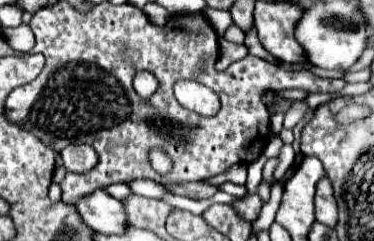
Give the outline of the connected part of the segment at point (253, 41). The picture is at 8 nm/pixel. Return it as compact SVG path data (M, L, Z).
M253 26L251 30L246 33L244 44L247 47L249 53L252 55L255 55L256 57L259 57L265 61L279 64L279 61L275 59L271 54L269 54L261 45L255 26Z

